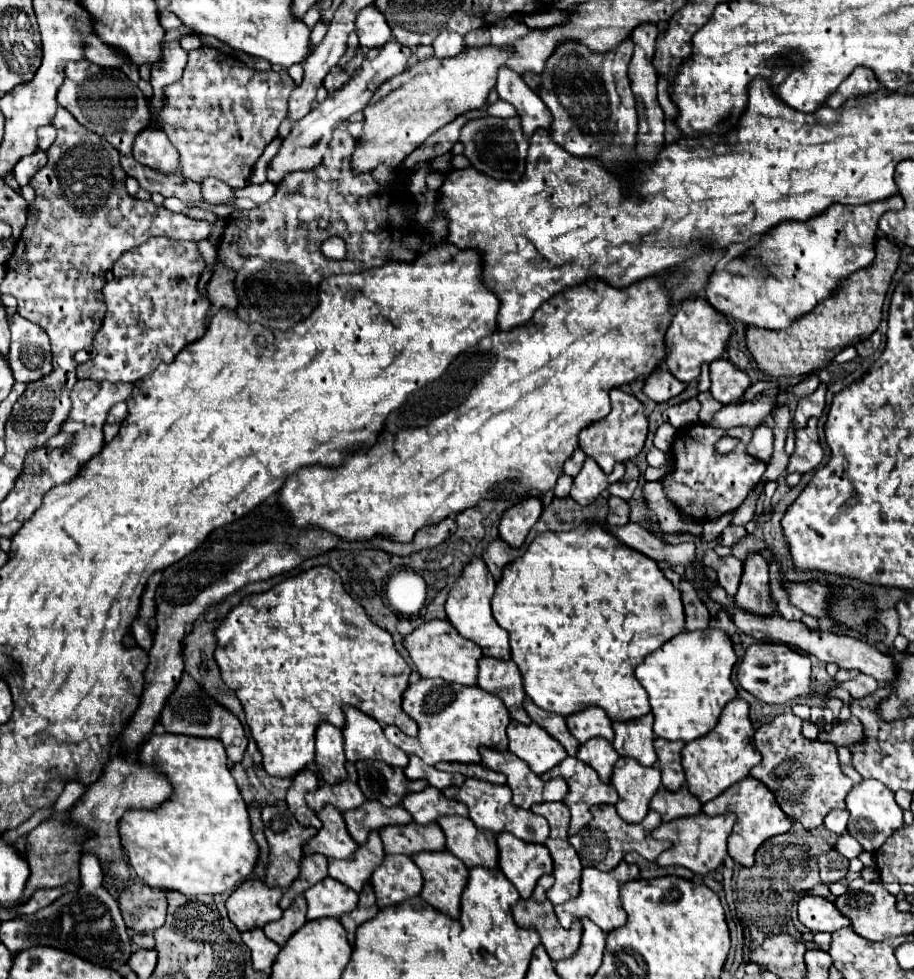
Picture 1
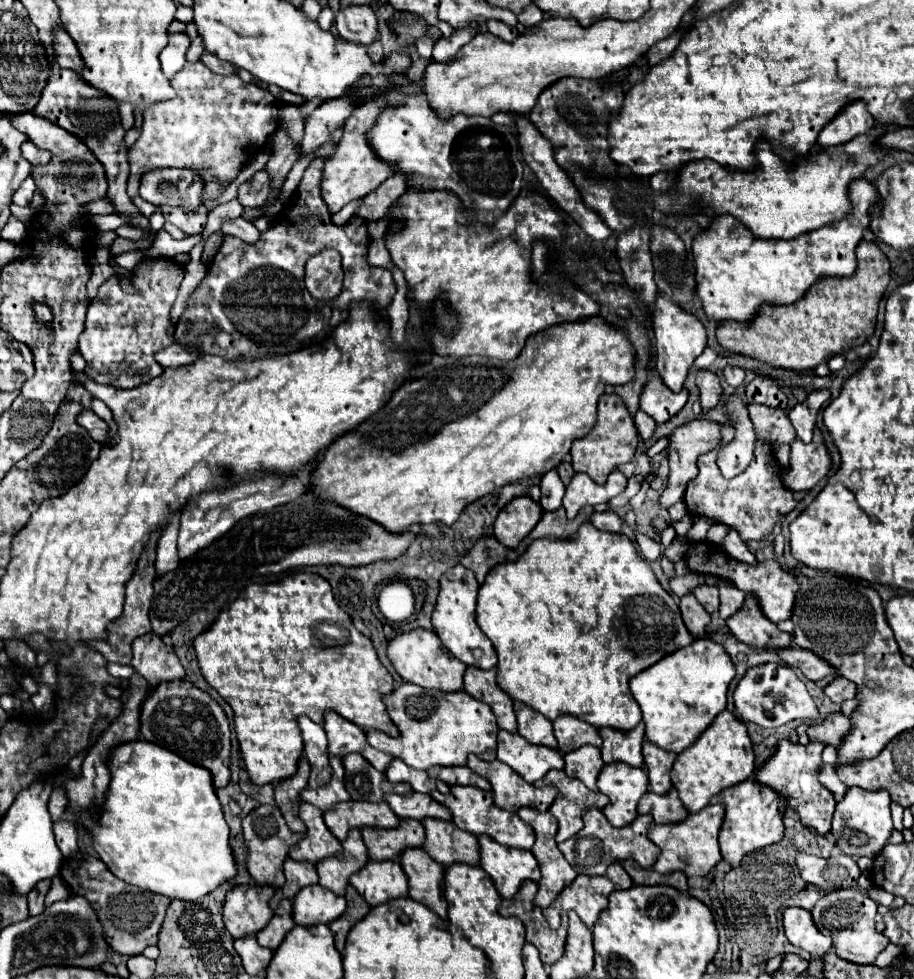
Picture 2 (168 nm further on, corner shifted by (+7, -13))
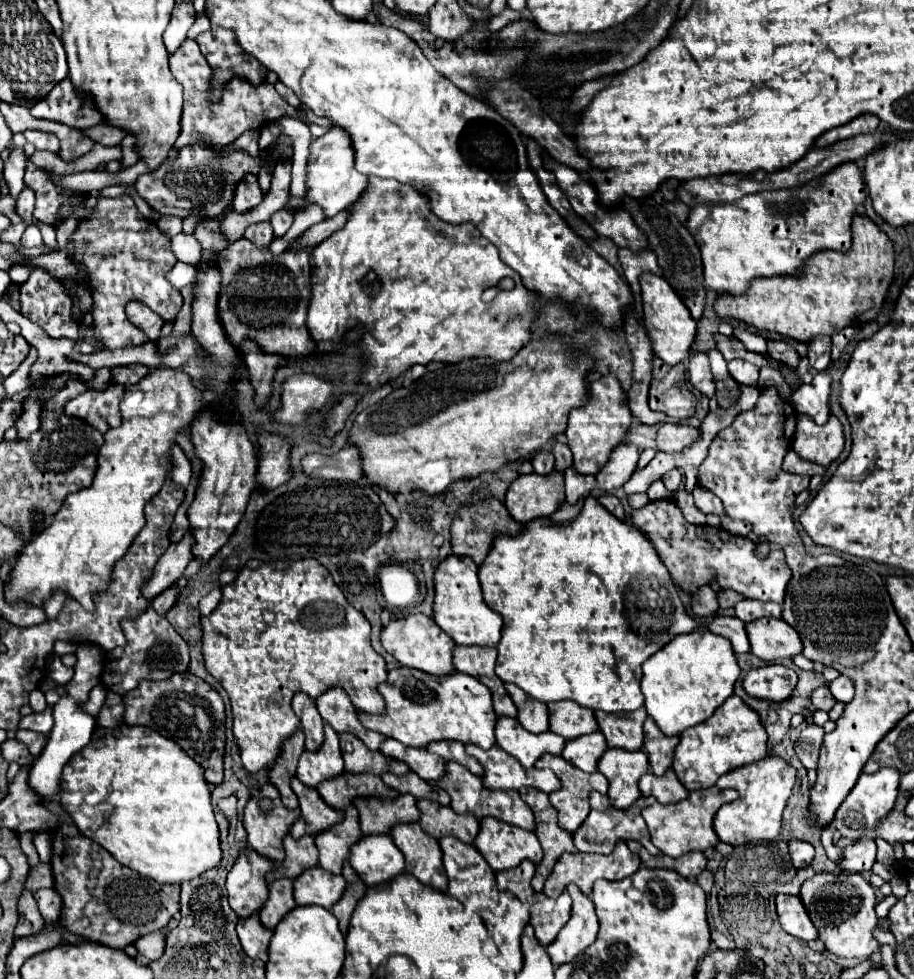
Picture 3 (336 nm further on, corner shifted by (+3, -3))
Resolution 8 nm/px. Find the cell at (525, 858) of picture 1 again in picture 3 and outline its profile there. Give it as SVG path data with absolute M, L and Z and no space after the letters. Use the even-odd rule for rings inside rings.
M482 818L474 846L482 852L494 872L514 868L522 860L530 860L534 864L542 862L542 846L534 832L500 826L494 818Z

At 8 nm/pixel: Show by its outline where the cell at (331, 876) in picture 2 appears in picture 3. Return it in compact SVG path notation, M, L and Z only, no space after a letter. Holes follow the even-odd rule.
M350 806L340 826L332 826L328 834L316 836L316 848L320 848L320 866L330 874L342 874L342 864L350 854L350 848L362 838L358 810Z

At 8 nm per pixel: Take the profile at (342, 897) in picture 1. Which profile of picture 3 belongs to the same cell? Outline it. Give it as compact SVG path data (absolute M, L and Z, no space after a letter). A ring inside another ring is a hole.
M320 866L306 870L294 880L294 900L298 906L322 906L332 908L344 894L346 882L342 876L332 876Z

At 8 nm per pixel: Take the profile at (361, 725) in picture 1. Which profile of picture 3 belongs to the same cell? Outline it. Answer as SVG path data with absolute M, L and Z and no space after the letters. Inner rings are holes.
M332 688L330 692L324 692L316 700L316 706L322 720L328 726L332 726L338 734L344 734L344 732L354 734L370 750L380 750L380 744L386 740L384 734L376 734L374 730L364 730L364 726L360 726L358 710L352 706L350 698L340 688Z

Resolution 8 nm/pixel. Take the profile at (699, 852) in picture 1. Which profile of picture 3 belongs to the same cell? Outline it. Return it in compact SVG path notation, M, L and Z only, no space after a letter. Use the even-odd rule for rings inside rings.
M712 786L708 790L694 790L694 792L690 792L690 796L686 800L676 802L672 806L660 806L658 802L654 802L652 806L642 810L642 818L648 824L652 844L662 854L672 856L672 858L678 858L688 852L708 854L708 850L712 852L716 848L716 844L720 842L714 832L714 824L712 824L714 814L718 812L718 808L722 804L732 802L736 798L738 798L736 790L718 790L716 786Z

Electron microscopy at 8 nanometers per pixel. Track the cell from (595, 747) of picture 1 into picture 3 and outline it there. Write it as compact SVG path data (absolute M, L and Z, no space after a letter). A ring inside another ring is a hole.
M594 732L594 734L584 734L580 738L568 740L562 756L566 762L574 764L584 772L596 772L596 764L600 756L606 752L606 748L608 746L604 742L604 734Z

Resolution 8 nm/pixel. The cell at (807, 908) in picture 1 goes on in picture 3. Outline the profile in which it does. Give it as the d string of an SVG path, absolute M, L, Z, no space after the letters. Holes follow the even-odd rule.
M778 894L776 896L776 910L782 928L800 938L800 940L816 940L818 932L814 922L810 920L804 904L800 902L800 896L790 896L790 894Z

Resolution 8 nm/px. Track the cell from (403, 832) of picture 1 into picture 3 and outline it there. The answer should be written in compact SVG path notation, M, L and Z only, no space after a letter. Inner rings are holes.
M402 794L396 802L384 802L380 798L356 798L354 806L360 812L360 828L364 836L388 834L396 824L418 822L420 810L416 798Z

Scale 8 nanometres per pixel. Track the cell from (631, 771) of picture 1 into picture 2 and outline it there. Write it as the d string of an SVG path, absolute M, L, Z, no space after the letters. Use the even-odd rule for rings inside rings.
M606 764L598 776L598 790L610 798L602 810L604 816L620 828L638 816L636 804L648 792L648 774L628 764Z

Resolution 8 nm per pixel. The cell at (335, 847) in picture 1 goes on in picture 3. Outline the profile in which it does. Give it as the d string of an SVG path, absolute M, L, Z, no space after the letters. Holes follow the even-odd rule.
M296 776L292 778L292 790L298 796L300 812L302 812L300 820L292 824L292 830L290 830L292 838L316 836L344 820L344 812L330 810L330 806L322 802L318 790L308 790L308 786L304 786Z

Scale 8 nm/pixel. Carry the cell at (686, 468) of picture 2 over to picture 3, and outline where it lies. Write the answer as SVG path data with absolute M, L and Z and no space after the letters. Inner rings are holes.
M662 424L656 436L658 450L662 452L680 452L686 446L700 440L700 428L688 424Z

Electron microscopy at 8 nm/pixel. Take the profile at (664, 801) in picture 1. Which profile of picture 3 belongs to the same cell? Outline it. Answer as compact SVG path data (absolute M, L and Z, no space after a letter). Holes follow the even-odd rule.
M668 770L664 776L644 774L640 778L640 792L642 796L654 796L660 804L676 804L688 798L688 790L680 784L674 770Z

